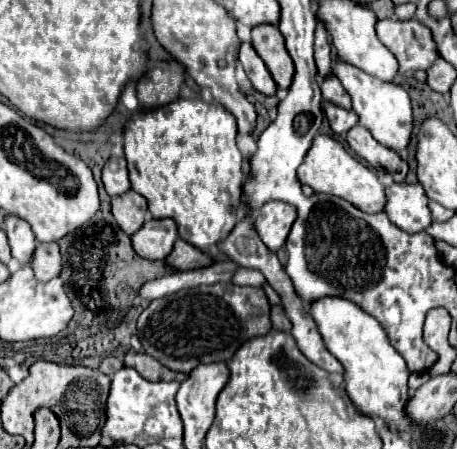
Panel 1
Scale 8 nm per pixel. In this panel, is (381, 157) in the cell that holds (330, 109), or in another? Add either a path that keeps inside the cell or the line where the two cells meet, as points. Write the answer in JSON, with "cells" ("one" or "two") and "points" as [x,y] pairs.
{"cells":"two","points":[[342,136],[344,133],[347,133],[351,128],[353,128],[353,126],[356,126],[358,123]]}

